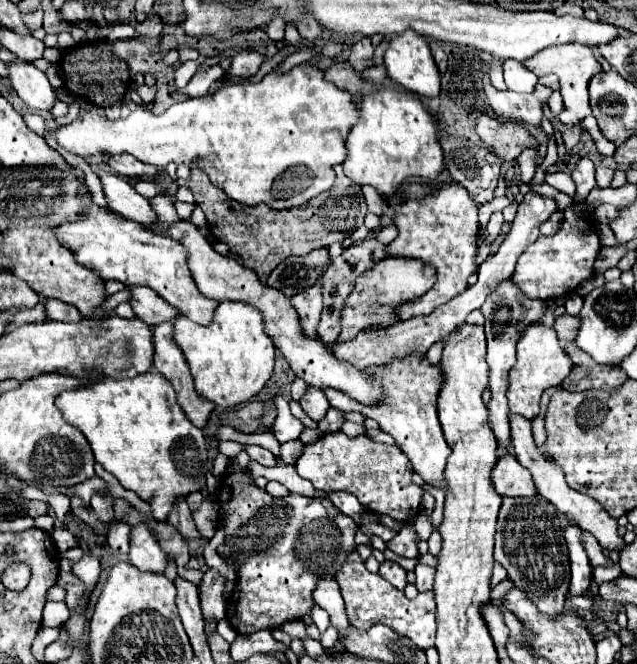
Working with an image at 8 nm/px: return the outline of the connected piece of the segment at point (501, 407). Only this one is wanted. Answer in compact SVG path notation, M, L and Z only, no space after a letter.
M511 277L503 279L499 283L499 287L495 291L491 291L491 295L487 295L481 313L485 317L485 335L487 335L487 363L491 367L491 375L489 375L489 389L493 393L491 401L489 401L489 423L491 429L497 437L499 443L503 443L507 447L509 453L513 453L511 447L511 437L509 437L509 405L507 405L507 397L505 397L505 389L507 389L507 373L509 367L515 365L515 345L523 333L523 329L535 321L539 321L541 313L543 313L543 301L535 301L529 299L521 293L521 289L511 281Z

